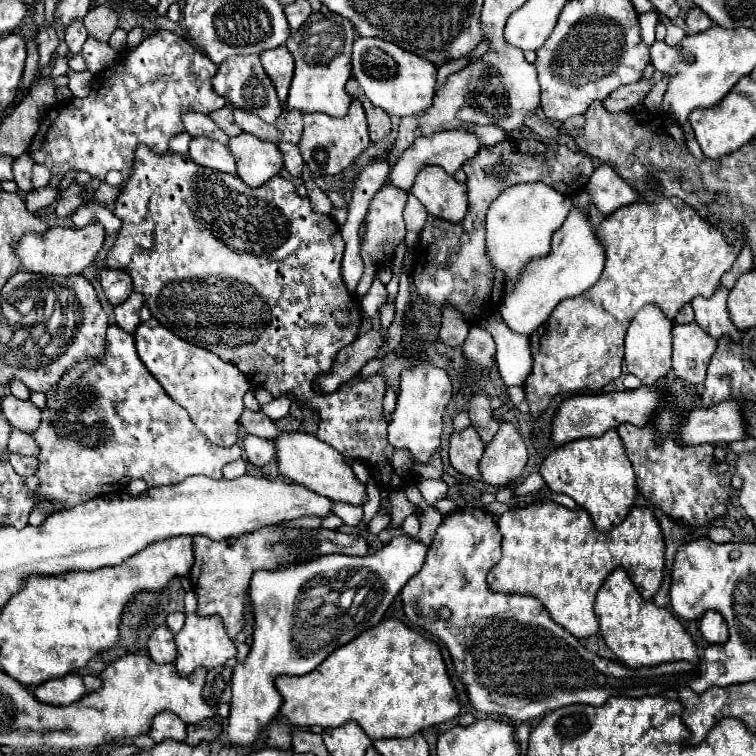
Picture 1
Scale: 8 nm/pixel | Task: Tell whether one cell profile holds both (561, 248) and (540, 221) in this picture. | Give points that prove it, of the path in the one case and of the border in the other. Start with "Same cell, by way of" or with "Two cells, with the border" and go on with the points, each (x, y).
Two cells, with the border (516, 279), (529, 260), (549, 254), (553, 234), (561, 228), (563, 222), (567, 219), (568, 213), (574, 207)

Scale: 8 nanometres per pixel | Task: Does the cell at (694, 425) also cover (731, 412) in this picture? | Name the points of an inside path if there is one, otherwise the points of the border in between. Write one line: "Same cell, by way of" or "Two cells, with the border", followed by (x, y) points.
Same cell, by way of (716, 425)

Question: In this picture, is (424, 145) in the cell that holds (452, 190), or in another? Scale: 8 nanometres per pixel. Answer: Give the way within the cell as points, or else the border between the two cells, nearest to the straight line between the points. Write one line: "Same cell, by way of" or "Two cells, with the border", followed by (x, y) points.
Two cells, with the border (410, 194), (418, 173), (427, 166), (440, 166), (447, 174), (453, 175)

